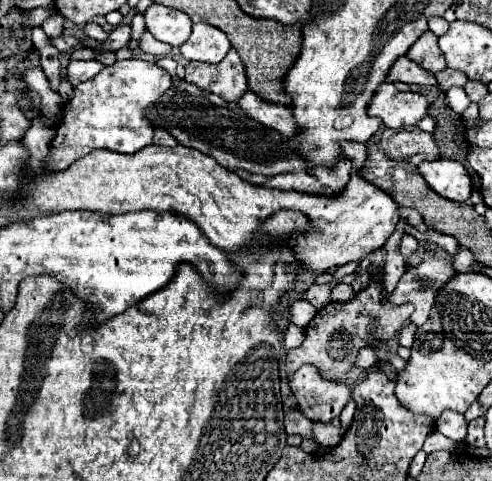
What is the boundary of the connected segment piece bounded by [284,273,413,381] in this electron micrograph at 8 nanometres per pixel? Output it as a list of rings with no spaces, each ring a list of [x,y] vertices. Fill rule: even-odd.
[[[377,273],[377,279],[371,279],[369,285],[347,303],[329,305],[317,311],[317,315],[305,327],[305,341],[286,355],[284,365],[286,377],[295,373],[301,365],[311,363],[319,369],[323,379],[329,379],[329,381],[343,379],[351,369],[355,369],[355,359],[363,347],[371,345],[375,339],[391,341],[407,323],[411,313],[413,313],[411,303],[395,307],[385,299],[381,275]],[[327,345],[329,345],[329,351],[327,351]]]

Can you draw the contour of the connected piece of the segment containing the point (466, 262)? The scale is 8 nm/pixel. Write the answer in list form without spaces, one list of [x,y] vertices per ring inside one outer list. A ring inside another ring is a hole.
[[[459,247],[457,253],[453,255],[453,265],[455,265],[457,273],[471,273],[471,271],[475,271],[475,267],[473,267],[475,257],[473,257],[473,253],[469,249]]]

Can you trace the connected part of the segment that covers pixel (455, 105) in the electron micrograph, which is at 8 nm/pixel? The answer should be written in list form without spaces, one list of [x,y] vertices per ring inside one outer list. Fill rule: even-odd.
[[[455,85],[453,89],[447,91],[447,105],[449,105],[453,111],[463,113],[463,111],[471,105],[471,99],[469,99],[469,95],[465,93],[463,87],[457,87],[457,85]]]

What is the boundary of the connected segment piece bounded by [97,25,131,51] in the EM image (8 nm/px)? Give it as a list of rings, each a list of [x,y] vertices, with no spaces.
[[[119,25],[111,31],[109,39],[103,43],[103,47],[97,47],[97,49],[103,49],[103,51],[117,51],[121,47],[127,47],[131,41],[131,27],[129,25]]]

